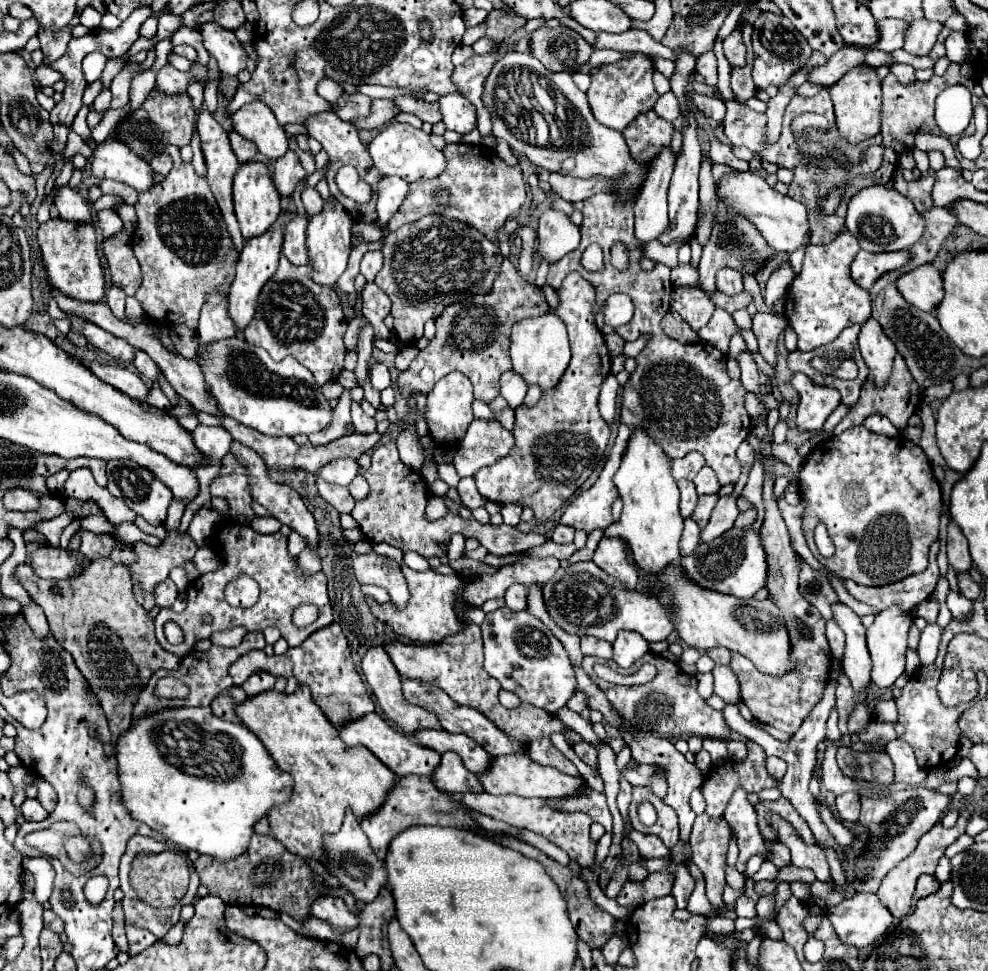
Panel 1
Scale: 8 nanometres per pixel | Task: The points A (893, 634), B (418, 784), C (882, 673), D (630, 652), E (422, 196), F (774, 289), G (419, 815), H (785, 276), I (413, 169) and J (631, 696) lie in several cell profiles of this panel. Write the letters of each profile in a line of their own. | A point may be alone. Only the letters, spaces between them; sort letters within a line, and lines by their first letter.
A C
B G
D
E
F H
I
J

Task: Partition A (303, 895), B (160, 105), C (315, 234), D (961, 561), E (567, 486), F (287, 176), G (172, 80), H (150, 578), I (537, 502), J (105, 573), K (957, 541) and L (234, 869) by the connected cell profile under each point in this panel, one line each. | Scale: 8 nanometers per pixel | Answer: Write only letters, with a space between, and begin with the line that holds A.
A L
B
C
D K
E I
F
G
H
J

